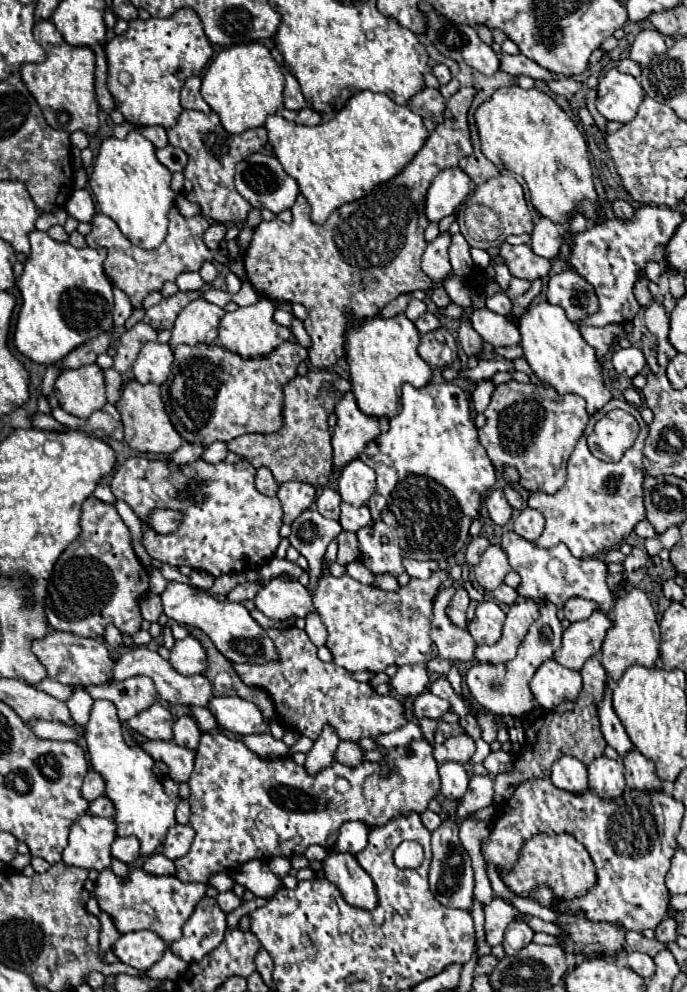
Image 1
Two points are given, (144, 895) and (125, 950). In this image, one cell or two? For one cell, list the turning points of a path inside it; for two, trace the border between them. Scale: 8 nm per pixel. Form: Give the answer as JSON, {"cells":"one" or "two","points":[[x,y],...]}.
{"cells":"two","points":[[122,934],[140,930],[152,930],[169,945]]}

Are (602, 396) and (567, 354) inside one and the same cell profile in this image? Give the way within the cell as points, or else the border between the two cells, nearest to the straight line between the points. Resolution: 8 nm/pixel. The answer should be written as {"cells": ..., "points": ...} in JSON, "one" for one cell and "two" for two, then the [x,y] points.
{"cells":"one","points":[[597,384]]}

